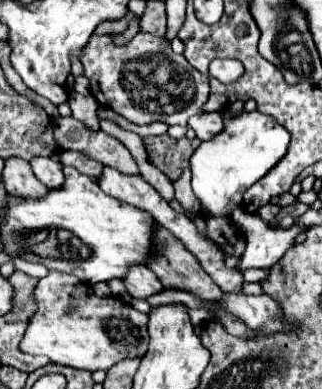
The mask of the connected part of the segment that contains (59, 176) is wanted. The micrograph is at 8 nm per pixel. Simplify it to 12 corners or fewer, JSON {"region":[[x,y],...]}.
{"region":[[45,156],[31,158],[33,174],[49,188],[63,184],[61,164]]}

